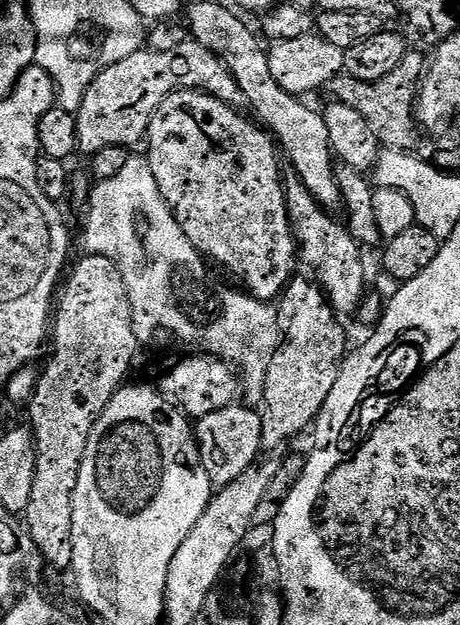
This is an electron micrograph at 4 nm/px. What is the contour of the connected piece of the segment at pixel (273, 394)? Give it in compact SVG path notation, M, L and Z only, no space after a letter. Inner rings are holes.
M292 276L281 298L282 312L289 316L283 342L273 355L263 388L263 444L268 450L281 448L283 441L301 436L318 422L349 352L347 333L339 322L342 321L340 314L335 312L318 280L299 276Z

